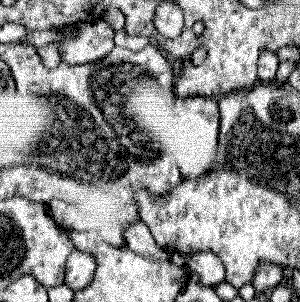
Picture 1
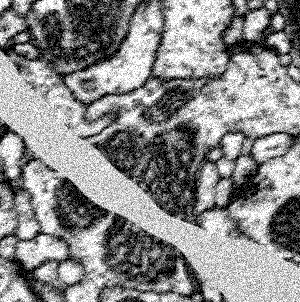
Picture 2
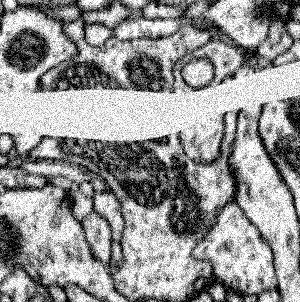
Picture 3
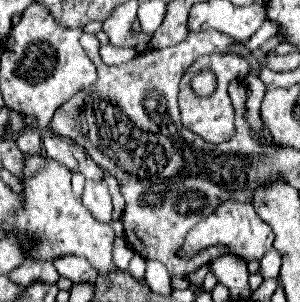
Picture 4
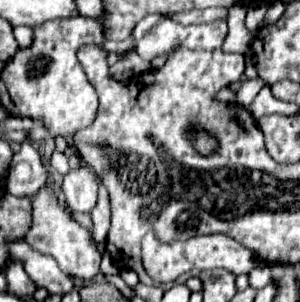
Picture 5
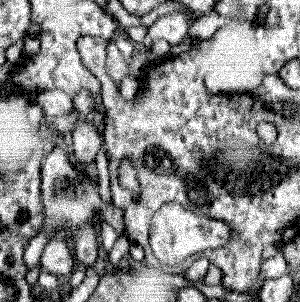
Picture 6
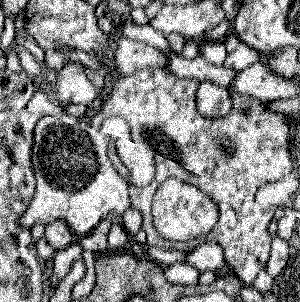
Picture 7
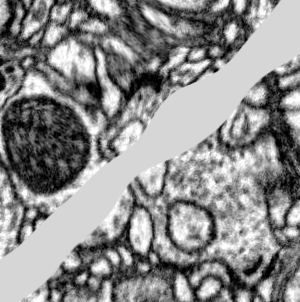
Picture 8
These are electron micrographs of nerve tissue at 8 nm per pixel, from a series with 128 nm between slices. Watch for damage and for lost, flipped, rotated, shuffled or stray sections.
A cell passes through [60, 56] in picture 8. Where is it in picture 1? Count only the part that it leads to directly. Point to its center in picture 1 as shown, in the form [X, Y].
[81, 268]

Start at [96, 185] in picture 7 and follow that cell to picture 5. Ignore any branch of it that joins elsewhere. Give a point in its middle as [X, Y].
[19, 284]

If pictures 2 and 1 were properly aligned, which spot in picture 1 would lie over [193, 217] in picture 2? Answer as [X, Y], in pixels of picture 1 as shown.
[57, 167]

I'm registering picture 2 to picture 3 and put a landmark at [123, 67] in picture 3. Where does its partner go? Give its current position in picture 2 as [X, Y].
[94, 213]

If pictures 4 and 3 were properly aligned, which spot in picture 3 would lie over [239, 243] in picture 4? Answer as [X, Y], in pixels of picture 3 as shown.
[244, 264]

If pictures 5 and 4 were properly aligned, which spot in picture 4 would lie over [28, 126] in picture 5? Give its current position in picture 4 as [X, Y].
[36, 114]

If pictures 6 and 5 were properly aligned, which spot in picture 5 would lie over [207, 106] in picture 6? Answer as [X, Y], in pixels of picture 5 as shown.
[203, 126]

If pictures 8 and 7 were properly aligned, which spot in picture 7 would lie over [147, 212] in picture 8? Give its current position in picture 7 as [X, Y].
[143, 193]

